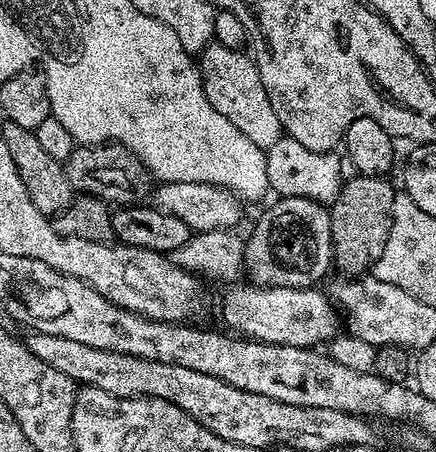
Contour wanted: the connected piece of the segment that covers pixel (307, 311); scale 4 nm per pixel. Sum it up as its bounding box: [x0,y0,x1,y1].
[223,282,340,348]

